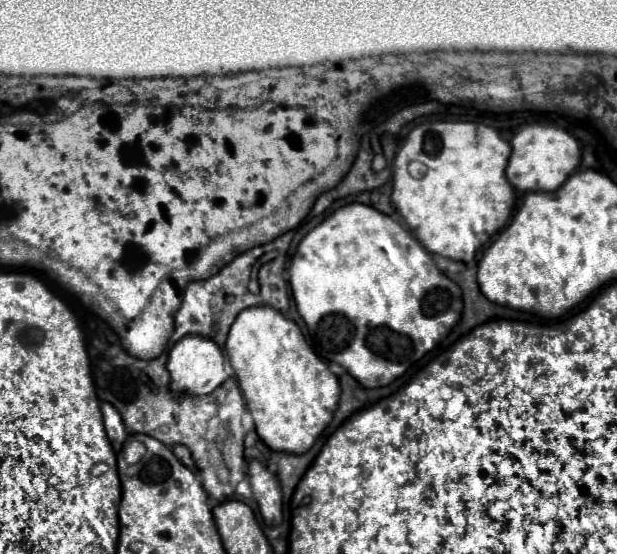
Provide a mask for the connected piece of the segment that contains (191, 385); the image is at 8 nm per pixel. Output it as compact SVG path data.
M188 335L180 339L168 353L168 363L166 369L170 373L170 391L178 395L210 395L220 383L228 379L224 371L224 353L222 349L206 339L206 337L196 337Z

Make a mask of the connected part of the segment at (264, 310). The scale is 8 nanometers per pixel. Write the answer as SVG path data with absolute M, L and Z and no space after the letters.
M268 305L244 309L230 327L226 355L230 357L234 375L240 383L246 405L254 417L254 425L260 439L274 451L306 453L314 445L318 435L326 429L326 425L332 421L340 399L340 383L336 375L328 369L328 365L322 359L318 359L316 353L310 349L300 327L292 319L284 317L278 309Z

